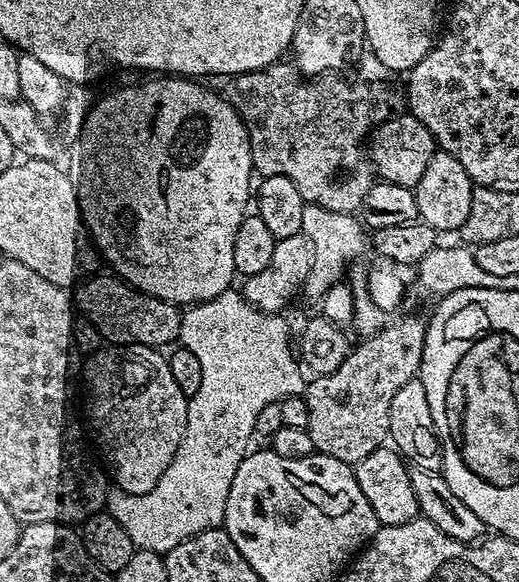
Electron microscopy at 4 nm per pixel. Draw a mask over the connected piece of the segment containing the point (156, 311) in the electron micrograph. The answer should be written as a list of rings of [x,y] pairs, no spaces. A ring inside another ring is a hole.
[[[110,277],[91,278],[87,283],[84,281],[74,291],[76,294],[73,294],[78,309],[80,306],[84,316],[87,317],[84,319],[95,327],[100,339],[111,344],[154,346],[156,348],[163,348],[166,342],[174,343],[178,339],[181,310],[176,303],[151,298],[148,294],[142,294],[134,286],[128,286],[118,277]]]

